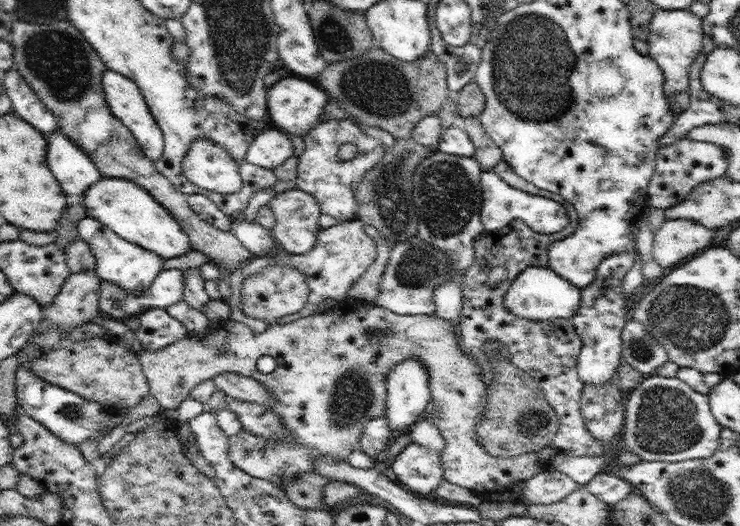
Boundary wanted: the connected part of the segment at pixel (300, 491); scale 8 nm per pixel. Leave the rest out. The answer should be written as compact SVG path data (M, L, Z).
M308 471L299 477L294 477L292 482L285 488L285 493L290 501L303 509L328 510L325 505L323 490L328 480L319 472Z

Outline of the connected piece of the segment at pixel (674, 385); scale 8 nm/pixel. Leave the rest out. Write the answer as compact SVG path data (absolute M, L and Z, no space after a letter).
M658 374L646 376L636 389L626 395L624 403L624 442L629 450L637 454L642 461L680 462L681 460L708 458L720 446L723 428L710 410L708 396L693 390L689 384L677 376L670 378Z

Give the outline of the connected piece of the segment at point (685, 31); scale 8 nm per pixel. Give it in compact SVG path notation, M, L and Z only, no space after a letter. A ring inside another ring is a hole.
M656 8L649 24L649 55L660 65L665 78L663 89L667 97L689 90L689 72L703 45L703 20L688 10Z

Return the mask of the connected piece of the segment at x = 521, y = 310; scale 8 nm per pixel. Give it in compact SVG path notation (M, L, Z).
M529 266L512 281L504 297L504 304L510 314L531 320L565 320L571 318L581 305L581 289L570 284L550 267Z

